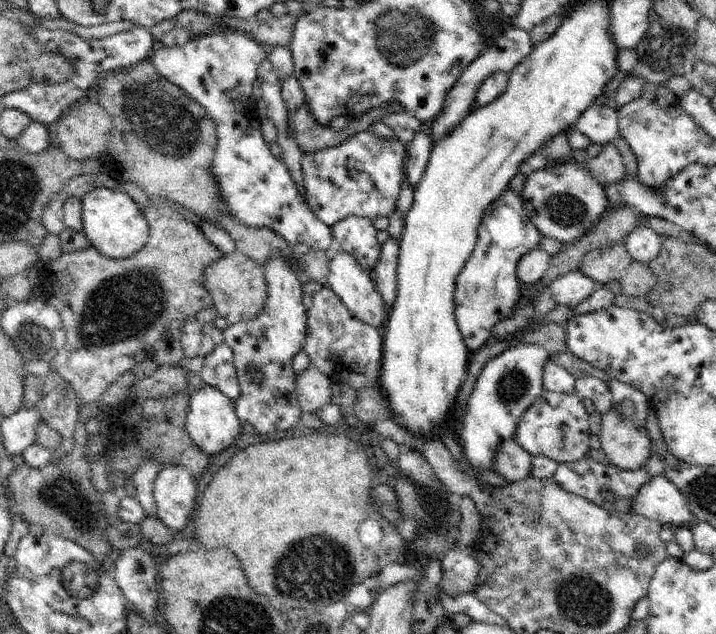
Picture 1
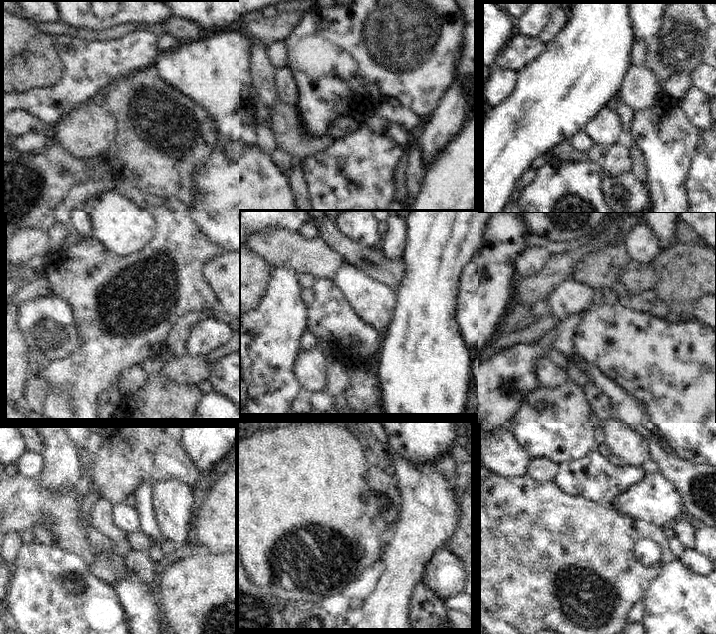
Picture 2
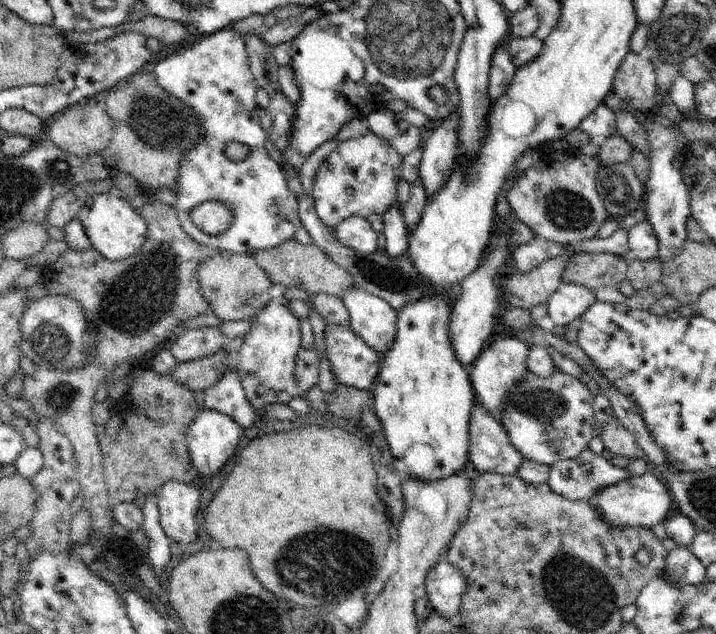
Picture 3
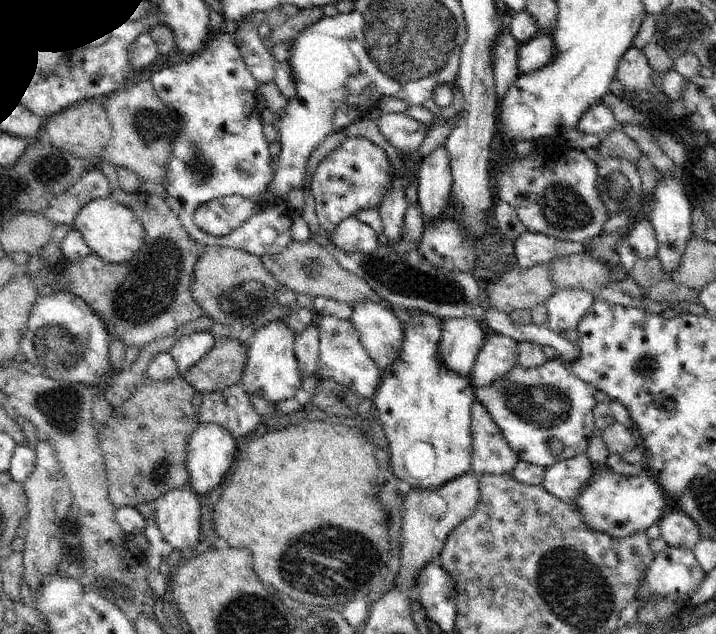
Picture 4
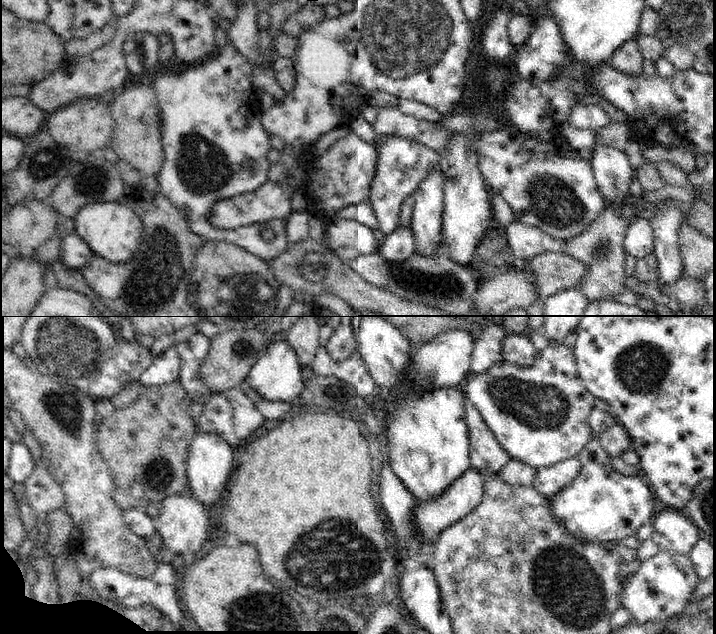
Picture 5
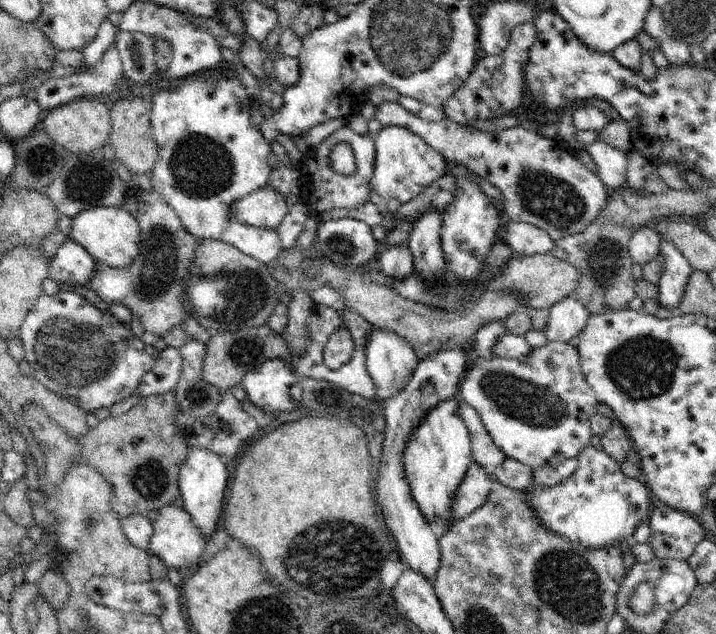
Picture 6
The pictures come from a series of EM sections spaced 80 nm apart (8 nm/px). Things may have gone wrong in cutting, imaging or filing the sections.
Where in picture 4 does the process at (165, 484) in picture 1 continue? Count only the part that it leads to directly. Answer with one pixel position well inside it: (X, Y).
(177, 512)

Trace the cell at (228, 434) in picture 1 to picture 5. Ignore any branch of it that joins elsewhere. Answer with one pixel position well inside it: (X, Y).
(210, 463)

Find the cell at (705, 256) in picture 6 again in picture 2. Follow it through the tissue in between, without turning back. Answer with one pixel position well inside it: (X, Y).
(687, 272)

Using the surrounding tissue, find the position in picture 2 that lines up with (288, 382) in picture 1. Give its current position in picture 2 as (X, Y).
(290, 372)

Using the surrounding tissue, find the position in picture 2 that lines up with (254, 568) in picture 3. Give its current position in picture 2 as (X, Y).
(248, 562)

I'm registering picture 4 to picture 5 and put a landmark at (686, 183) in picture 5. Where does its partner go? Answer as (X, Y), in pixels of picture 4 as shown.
(690, 185)

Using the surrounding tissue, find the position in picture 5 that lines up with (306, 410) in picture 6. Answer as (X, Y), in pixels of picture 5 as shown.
(309, 406)

